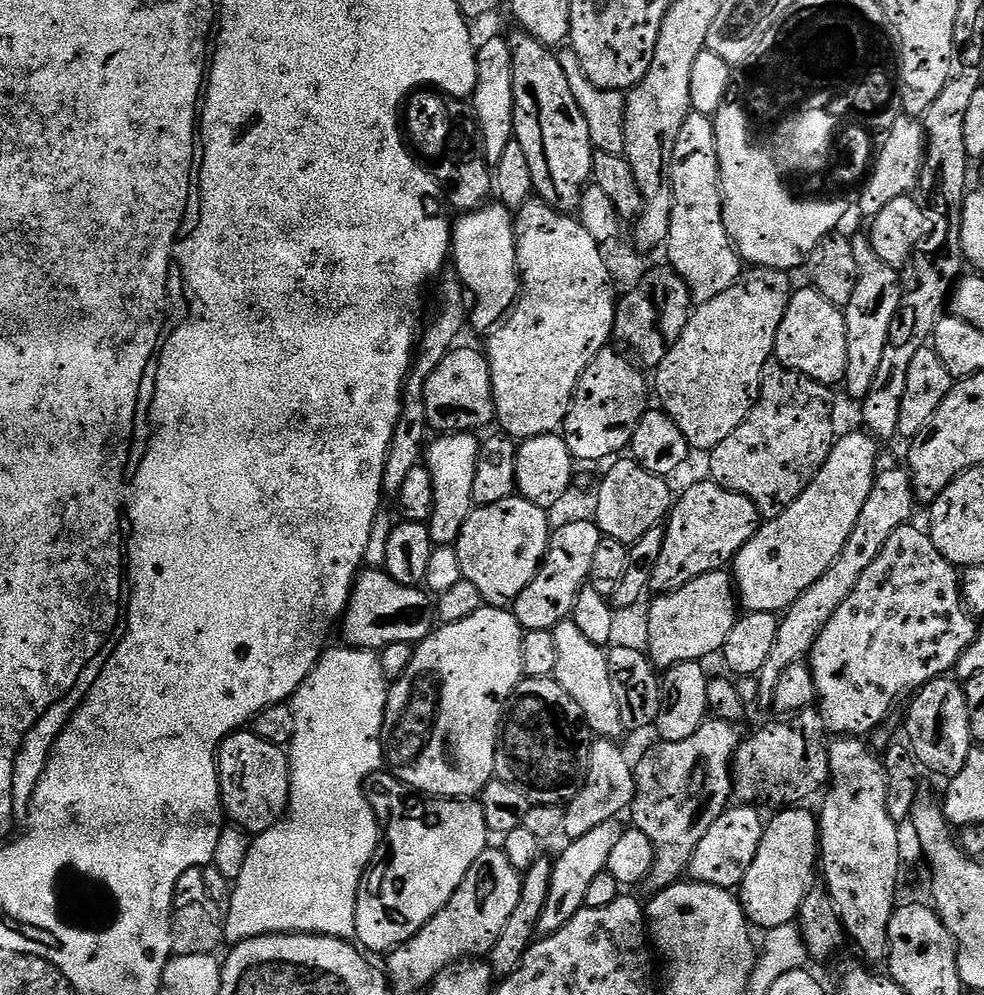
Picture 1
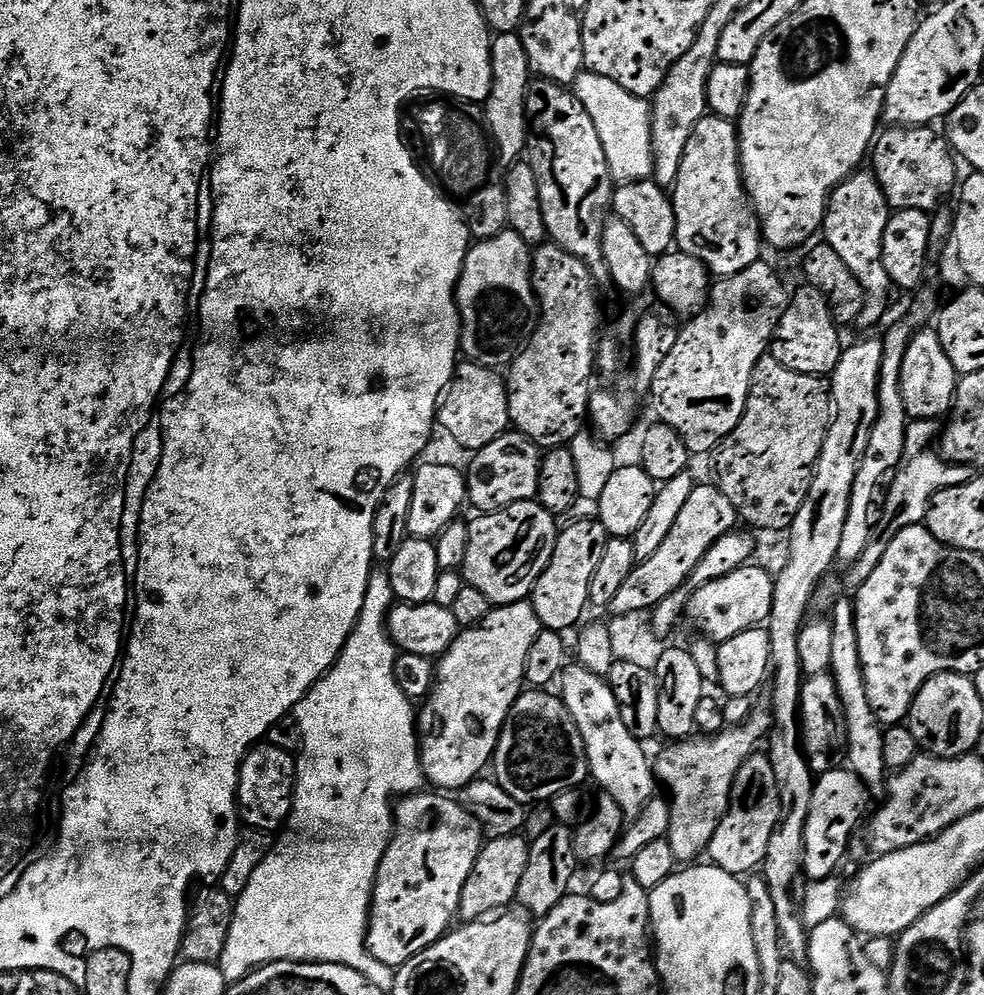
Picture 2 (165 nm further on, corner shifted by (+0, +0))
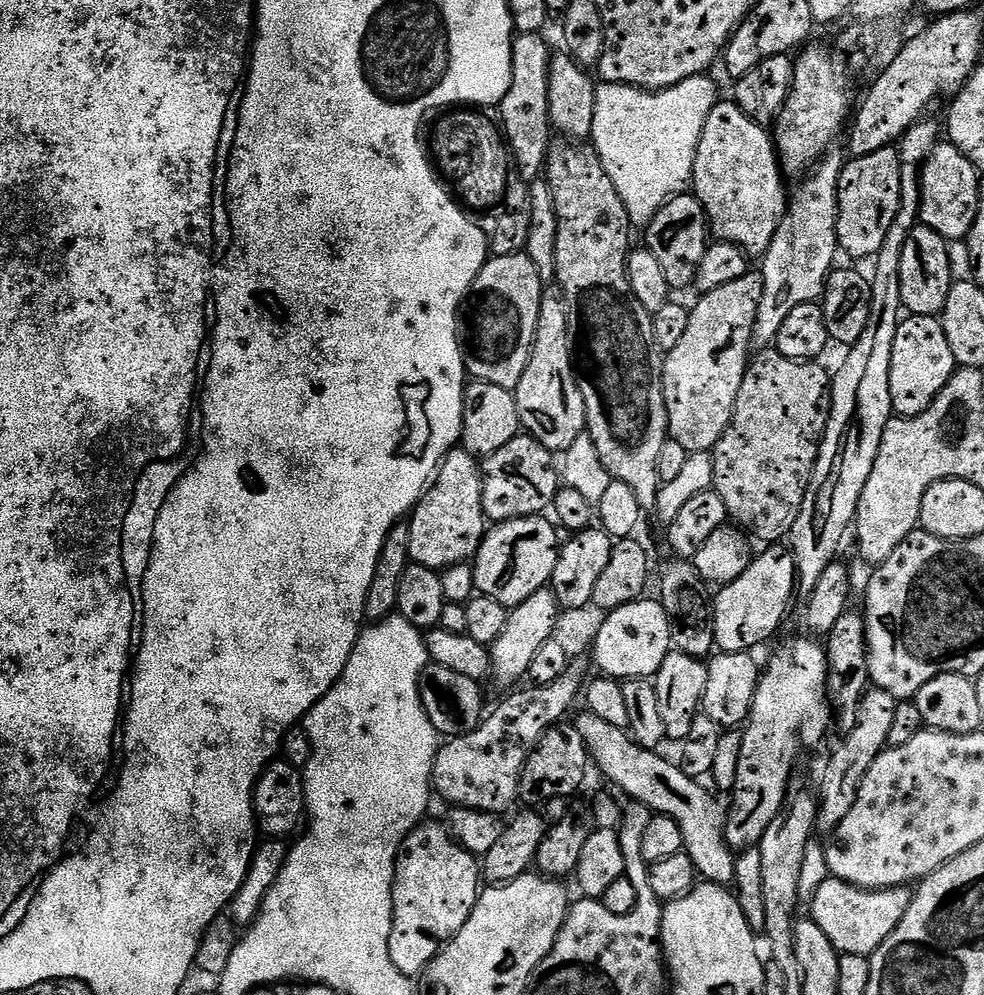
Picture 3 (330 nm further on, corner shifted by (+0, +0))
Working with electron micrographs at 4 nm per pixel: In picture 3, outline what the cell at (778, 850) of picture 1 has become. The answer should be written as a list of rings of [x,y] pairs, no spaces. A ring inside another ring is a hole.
[[[869,687],[860,700],[860,709],[856,715],[854,730],[850,730],[848,736],[843,737],[840,745],[832,752],[828,765],[824,768],[824,777],[820,780],[820,792],[818,791],[818,807],[816,809],[816,828],[831,833],[850,814],[854,802],[858,798],[858,790],[866,770],[878,758],[878,754],[888,747],[888,735],[894,726],[894,710],[898,702],[890,694],[886,694],[881,688]]]

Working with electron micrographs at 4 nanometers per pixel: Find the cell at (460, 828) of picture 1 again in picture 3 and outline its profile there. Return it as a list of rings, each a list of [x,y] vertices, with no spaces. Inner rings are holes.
[[[421,823],[400,846],[396,877],[392,879],[390,962],[409,978],[423,973],[429,962],[470,918],[482,891],[482,868],[477,857],[456,843],[447,827]]]

